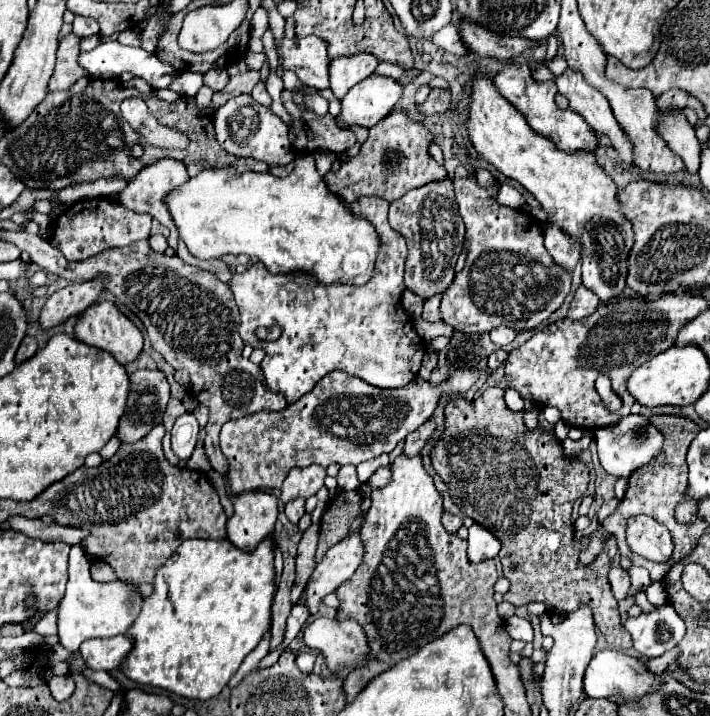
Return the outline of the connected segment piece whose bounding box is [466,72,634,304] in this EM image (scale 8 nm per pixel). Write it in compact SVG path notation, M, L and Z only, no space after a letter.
M476 72L472 78L472 94L470 94L470 104L468 104L468 138L478 152L480 158L490 162L500 174L506 178L516 180L522 184L546 212L550 212L550 222L556 226L562 226L566 234L574 234L582 242L582 284L592 290L600 302L604 304L606 300L618 296L626 288L626 258L634 240L634 232L630 222L618 214L618 200L616 200L616 184L614 180L598 166L594 164L594 154L566 154L554 146L546 136L536 134L526 118L496 90L494 82L482 74Z

